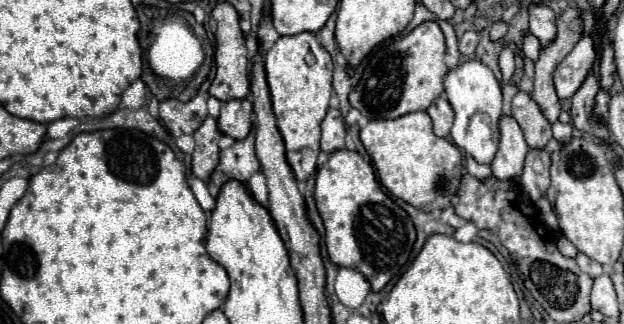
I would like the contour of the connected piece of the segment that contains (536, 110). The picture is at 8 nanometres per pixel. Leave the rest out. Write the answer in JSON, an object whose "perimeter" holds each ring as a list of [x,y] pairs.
{"perimeter":[[[518,92],[512,100],[512,116],[520,124],[530,148],[544,148],[552,138],[552,124],[540,112],[540,106],[528,92]]]}

